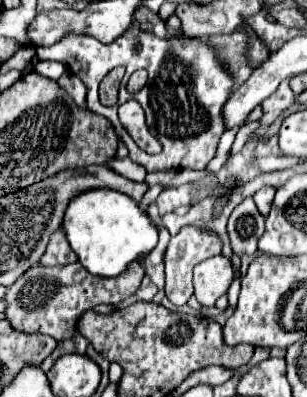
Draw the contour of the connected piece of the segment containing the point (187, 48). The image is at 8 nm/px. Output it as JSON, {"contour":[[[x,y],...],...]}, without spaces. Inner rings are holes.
{"contour":[[[133,24],[125,34],[121,34],[111,44],[101,44],[93,36],[85,34],[65,34],[57,44],[49,48],[37,48],[39,60],[59,60],[73,74],[77,74],[83,84],[87,86],[87,108],[95,114],[105,116],[113,126],[117,136],[127,144],[129,158],[141,166],[147,168],[147,172],[159,172],[159,170],[171,170],[171,168],[191,168],[191,170],[203,170],[209,160],[217,152],[217,144],[221,134],[225,132],[223,122],[223,104],[229,100],[233,92],[233,76],[231,72],[221,64],[215,50],[209,44],[203,44],[195,38],[187,38],[185,34],[177,34],[171,38],[159,38],[153,32],[141,30],[137,24]],[[115,66],[125,66],[125,78],[121,80],[119,88],[119,104],[127,100],[137,100],[147,116],[147,128],[149,132],[163,144],[163,150],[159,154],[147,154],[129,136],[129,132],[123,128],[123,124],[117,118],[117,106],[105,108],[99,102],[97,90],[103,76],[107,76]],[[145,68],[149,72],[149,80],[137,94],[125,92],[125,84],[129,76]]]}

